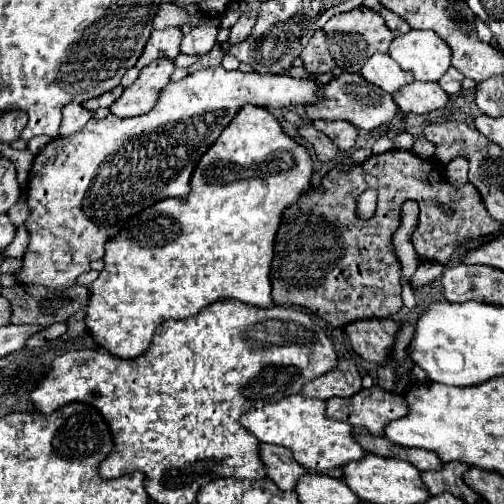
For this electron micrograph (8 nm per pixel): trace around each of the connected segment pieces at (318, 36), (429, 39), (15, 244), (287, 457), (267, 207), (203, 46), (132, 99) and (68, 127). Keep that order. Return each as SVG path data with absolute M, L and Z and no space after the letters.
M317 31L309 45L305 47L305 51L301 53L301 59L305 63L307 71L317 71L317 73L325 73L331 71L335 67L335 61L327 49L327 39L323 31Z
M409 31L395 37L389 55L417 81L439 81L451 67L451 51L433 31Z
M19 227L15 239L13 239L11 245L5 249L5 257L23 257L23 253L25 253L25 249L27 249L27 243L29 243L29 233L27 233L25 227Z
M259 443L259 455L267 469L267 479L271 479L281 491L293 491L305 469L293 459L289 449Z
M241 107L221 139L199 159L187 199L163 199L143 209L105 243L105 269L89 287L91 297L85 313L85 325L95 343L119 359L135 359L147 351L155 329L167 319L195 317L205 305L223 299L237 299L255 307L273 305L269 287L273 239L283 209L311 187L311 175L313 161L307 149L291 141L267 109Z
M211 17L205 19L205 23L201 27L191 29L183 41L181 41L181 53L185 55L207 55L213 45L215 45L215 37L217 37L217 29L219 29L219 19Z
M157 59L141 69L137 81L109 107L111 115L135 117L149 113L159 97L159 91L169 83L175 65L169 59Z
M69 103L63 109L63 121L59 127L59 137L69 137L75 135L77 131L81 131L85 127L85 123L91 119L91 111L83 109L77 103Z

